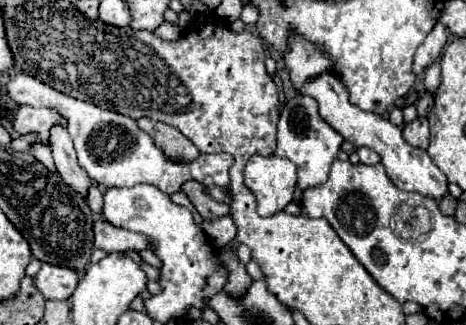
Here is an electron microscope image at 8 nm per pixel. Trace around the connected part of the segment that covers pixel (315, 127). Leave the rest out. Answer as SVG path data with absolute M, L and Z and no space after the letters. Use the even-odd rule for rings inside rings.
M296 94L292 100L288 100L280 112L278 122L278 146L274 150L276 156L288 158L298 166L298 188L314 188L324 184L330 174L330 166L336 160L340 146L344 138L322 120L318 114L318 102L306 94Z

